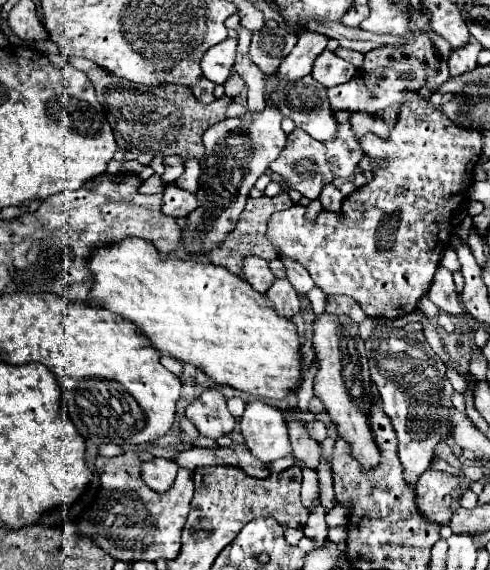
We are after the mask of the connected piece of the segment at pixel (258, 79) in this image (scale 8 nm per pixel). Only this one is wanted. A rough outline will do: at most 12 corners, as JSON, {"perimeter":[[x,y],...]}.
{"perimeter":[[238,28],[234,72],[248,86],[248,106],[264,104],[266,78],[250,62],[250,32]]}

